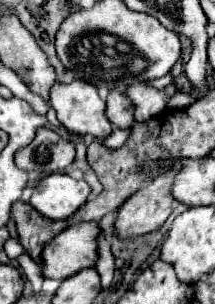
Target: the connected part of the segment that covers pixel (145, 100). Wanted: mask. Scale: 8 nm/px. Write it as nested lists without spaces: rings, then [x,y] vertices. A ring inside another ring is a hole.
[[[140,81],[136,85],[126,87],[124,95],[132,101],[134,105],[134,119],[138,123],[150,121],[152,117],[158,117],[166,105],[168,99],[178,91],[175,84],[169,85],[163,90],[154,89],[152,85],[148,85],[146,81]]]

